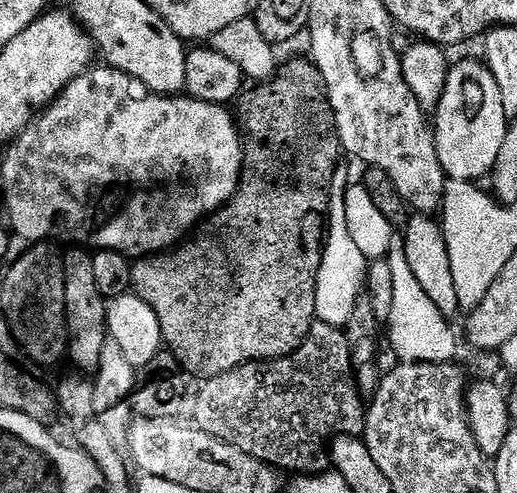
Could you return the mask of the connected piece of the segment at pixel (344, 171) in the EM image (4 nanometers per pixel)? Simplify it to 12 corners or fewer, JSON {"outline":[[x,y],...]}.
{"outline":[[348,160],[330,185],[316,318],[346,326],[369,260],[349,234]]}

